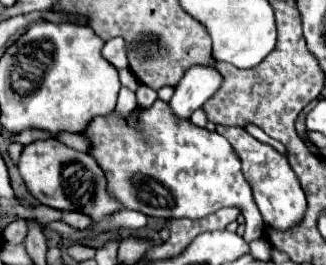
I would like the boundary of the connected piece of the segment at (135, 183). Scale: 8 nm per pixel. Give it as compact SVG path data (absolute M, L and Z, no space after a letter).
M155 101L151 109L135 109L127 119L115 117L95 117L85 135L91 141L91 155L105 171L109 179L109 191L123 203L125 209L141 211L149 217L171 219L171 217L187 217L201 219L209 213L215 213L223 207L239 207L245 217L245 235L247 243L263 237L263 219L253 201L251 185L245 181L241 173L241 161L237 153L231 149L229 141L219 133L211 133L207 129L195 127L191 121L179 121L165 101Z

